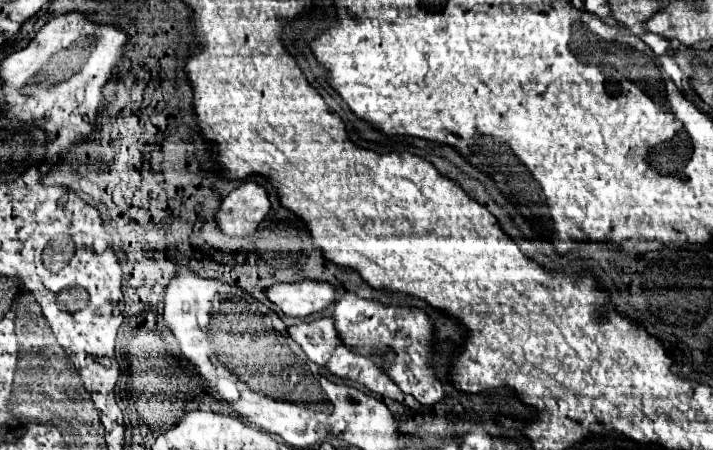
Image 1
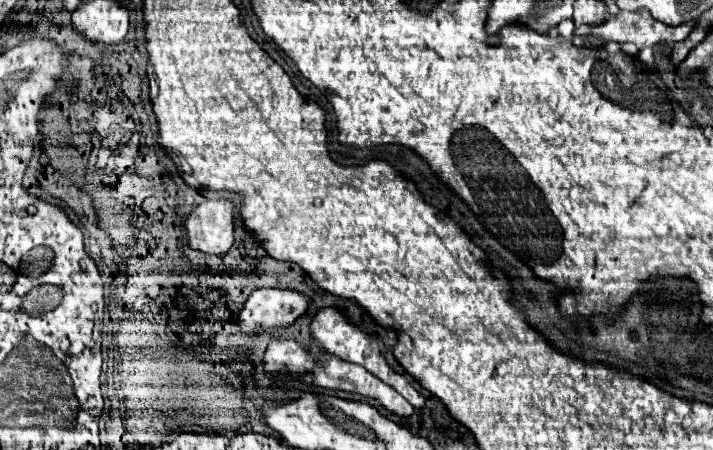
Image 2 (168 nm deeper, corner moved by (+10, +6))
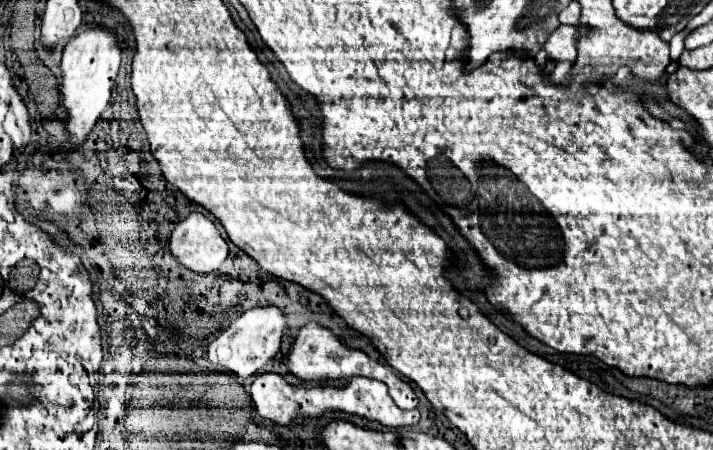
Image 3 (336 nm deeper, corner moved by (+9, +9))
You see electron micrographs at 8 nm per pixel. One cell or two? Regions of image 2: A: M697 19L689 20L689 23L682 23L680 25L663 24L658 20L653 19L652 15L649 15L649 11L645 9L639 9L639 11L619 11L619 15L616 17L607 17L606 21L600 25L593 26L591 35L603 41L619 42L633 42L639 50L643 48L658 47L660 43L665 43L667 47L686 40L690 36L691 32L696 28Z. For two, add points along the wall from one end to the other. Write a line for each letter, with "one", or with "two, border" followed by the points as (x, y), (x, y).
A: one

